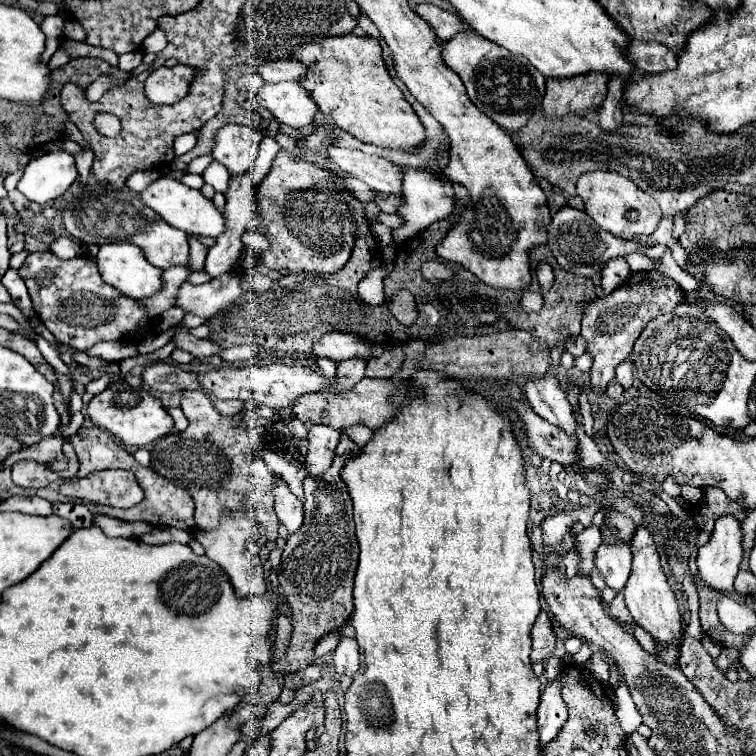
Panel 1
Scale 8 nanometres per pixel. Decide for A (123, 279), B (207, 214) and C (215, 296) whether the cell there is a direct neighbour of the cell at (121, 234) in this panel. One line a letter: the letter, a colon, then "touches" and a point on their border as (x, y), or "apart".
A: touches (139, 248)
B: touches (161, 216)
C: touches (195, 284)

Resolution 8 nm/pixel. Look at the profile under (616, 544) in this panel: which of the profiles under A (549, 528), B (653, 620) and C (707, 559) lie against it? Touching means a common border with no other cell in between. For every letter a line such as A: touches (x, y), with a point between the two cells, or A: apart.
A: apart
B: touches (631, 565)
C: apart

